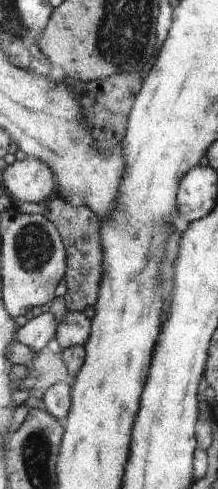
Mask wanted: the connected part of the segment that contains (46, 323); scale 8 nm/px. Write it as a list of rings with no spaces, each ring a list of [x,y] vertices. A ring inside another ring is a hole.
[[[48,310],[33,313],[17,333],[18,341],[39,353],[55,337],[57,324],[53,313]]]

